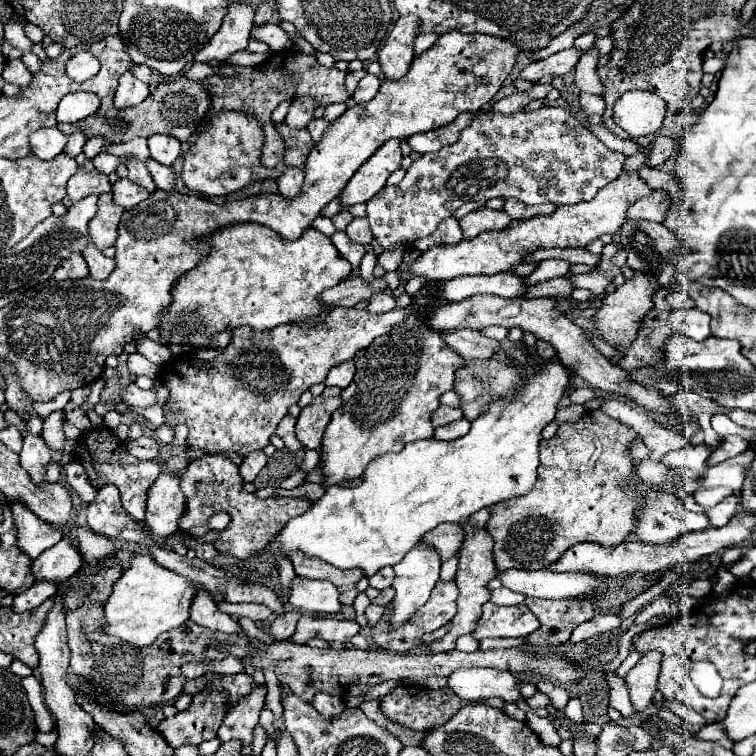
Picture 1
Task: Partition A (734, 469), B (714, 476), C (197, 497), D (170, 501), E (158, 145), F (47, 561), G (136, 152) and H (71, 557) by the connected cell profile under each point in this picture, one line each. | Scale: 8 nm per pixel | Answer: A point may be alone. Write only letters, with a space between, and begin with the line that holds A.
A B
C
D
E
F H
G

